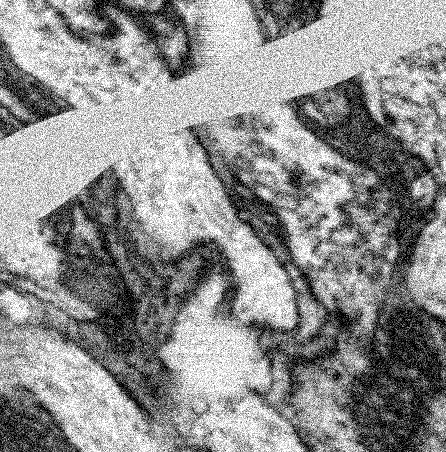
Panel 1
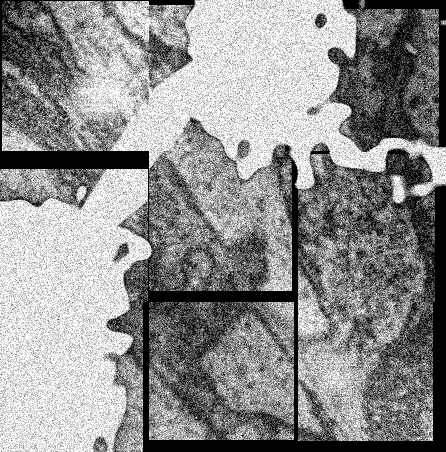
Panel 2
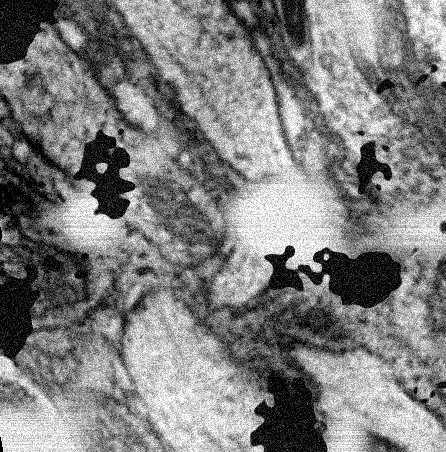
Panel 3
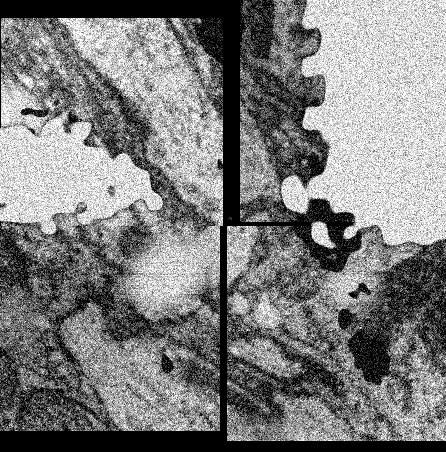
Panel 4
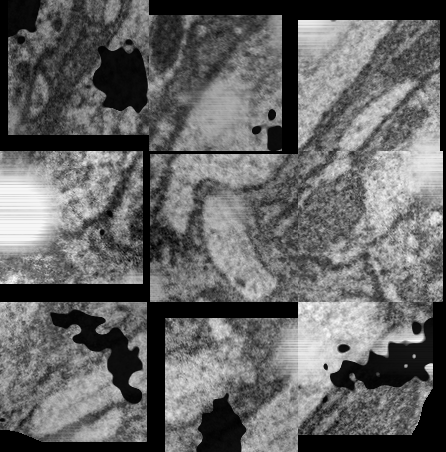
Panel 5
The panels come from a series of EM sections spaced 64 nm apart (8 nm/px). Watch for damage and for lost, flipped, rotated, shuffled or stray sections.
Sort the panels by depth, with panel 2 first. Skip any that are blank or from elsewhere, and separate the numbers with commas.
2, 1, 5, 3, 4

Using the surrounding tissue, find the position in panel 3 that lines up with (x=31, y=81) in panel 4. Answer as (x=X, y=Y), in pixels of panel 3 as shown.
(x=74, y=34)

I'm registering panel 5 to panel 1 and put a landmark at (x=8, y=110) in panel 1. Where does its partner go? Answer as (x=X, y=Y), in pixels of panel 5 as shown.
(x=374, y=127)

